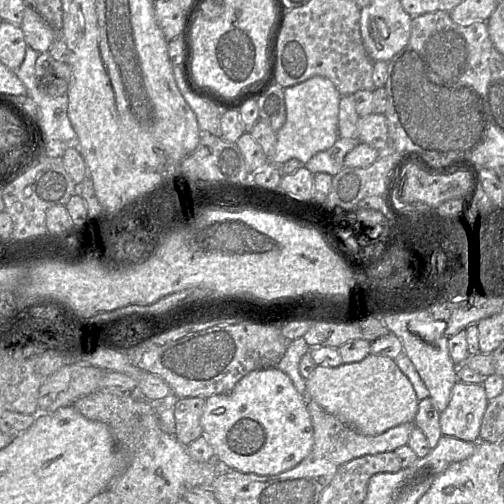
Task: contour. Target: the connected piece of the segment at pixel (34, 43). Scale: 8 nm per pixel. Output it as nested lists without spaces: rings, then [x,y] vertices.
[[[26,5],[20,28],[28,46],[38,53],[48,52],[55,38],[55,31],[31,6]]]

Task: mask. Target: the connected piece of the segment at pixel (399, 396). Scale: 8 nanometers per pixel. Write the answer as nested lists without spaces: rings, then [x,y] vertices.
[[[369,354],[359,362],[342,363],[337,367],[315,366],[306,380],[306,394],[324,411],[364,436],[378,436],[392,427],[412,423],[419,403],[411,382],[401,372],[395,361],[386,356],[373,354]]]

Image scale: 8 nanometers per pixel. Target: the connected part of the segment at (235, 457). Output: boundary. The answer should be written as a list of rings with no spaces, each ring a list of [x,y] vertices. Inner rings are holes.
[[[278,368],[251,371],[231,391],[206,398],[200,423],[214,450],[214,461],[226,470],[277,475],[299,464],[314,444],[306,400]]]

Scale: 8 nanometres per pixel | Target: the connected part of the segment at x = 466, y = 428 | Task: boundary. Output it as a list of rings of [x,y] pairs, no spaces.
[[[457,381],[452,388],[447,407],[440,413],[442,435],[466,442],[477,442],[488,403],[482,384]]]

